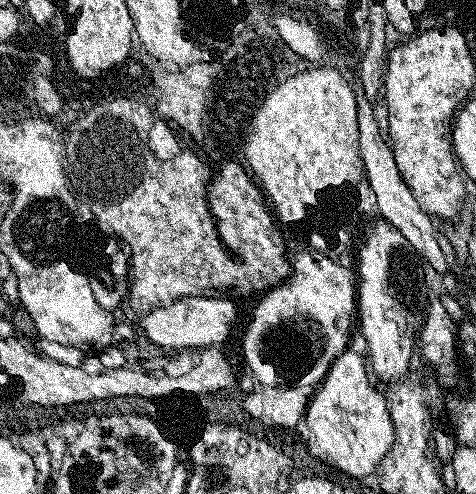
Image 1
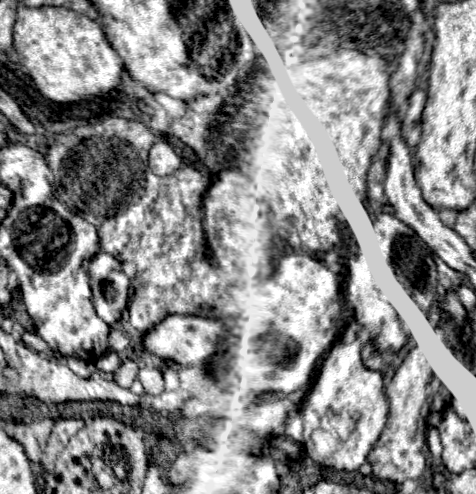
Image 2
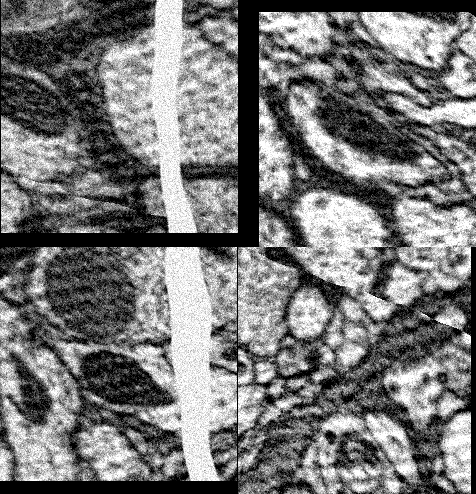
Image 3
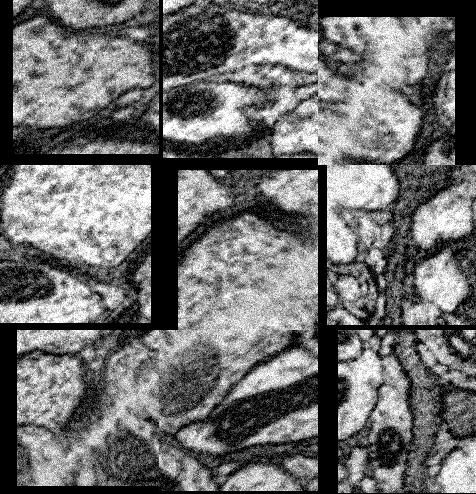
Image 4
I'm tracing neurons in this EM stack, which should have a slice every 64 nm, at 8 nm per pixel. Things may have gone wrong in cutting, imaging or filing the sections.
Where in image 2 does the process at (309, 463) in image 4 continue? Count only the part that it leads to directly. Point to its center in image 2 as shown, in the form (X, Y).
(2, 270)

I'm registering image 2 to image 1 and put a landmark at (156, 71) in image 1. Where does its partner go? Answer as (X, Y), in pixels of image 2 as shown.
(155, 96)

